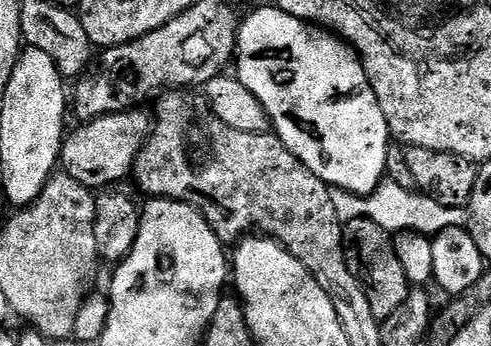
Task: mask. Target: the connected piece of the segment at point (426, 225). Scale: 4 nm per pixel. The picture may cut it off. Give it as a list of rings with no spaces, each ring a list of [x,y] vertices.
[[[390,182],[380,184],[378,190],[368,196],[355,196],[352,192],[331,188],[331,197],[340,220],[346,222],[365,218],[377,222],[377,226],[392,234],[415,231],[423,236],[434,238],[437,233],[450,228],[466,228],[469,219],[466,208],[441,206],[441,202],[423,195],[418,190],[402,189],[401,186]]]

